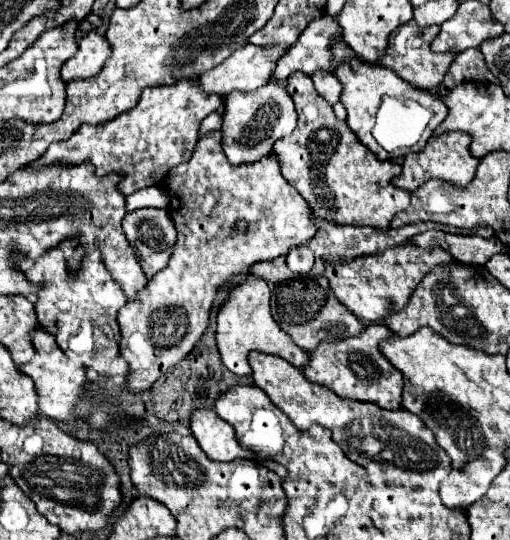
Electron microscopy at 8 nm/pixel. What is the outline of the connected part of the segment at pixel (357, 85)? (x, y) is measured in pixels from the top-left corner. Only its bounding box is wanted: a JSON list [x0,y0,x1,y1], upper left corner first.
[330,38,446,160]

